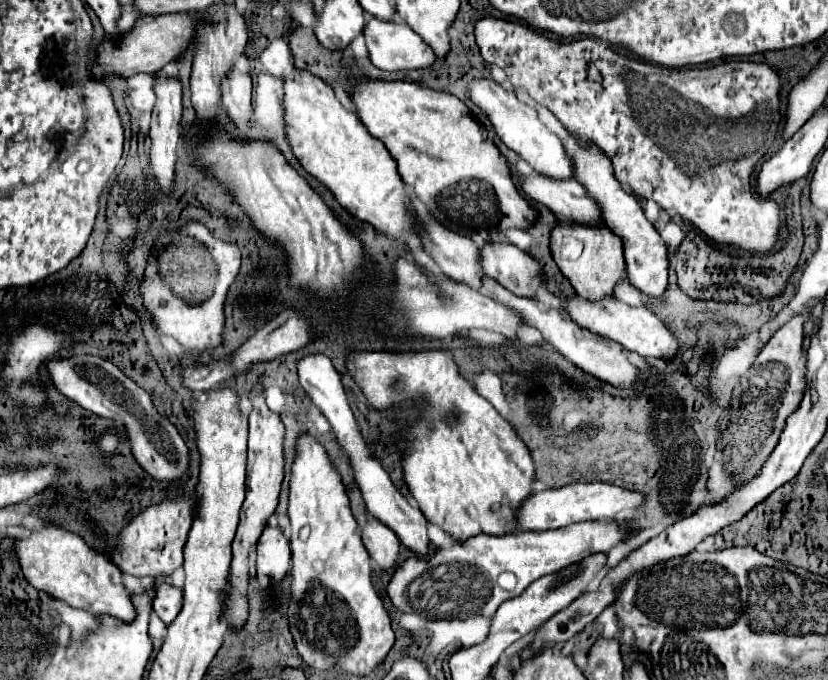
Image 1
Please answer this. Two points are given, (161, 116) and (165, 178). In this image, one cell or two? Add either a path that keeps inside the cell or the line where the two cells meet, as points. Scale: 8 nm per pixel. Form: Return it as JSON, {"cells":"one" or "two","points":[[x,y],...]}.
{"cells":"one","points":[[163,143],[164,173]]}

